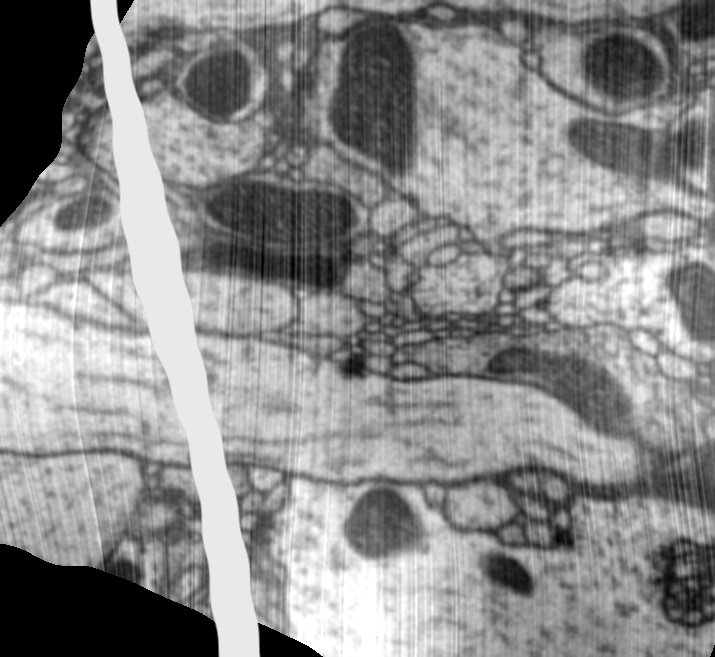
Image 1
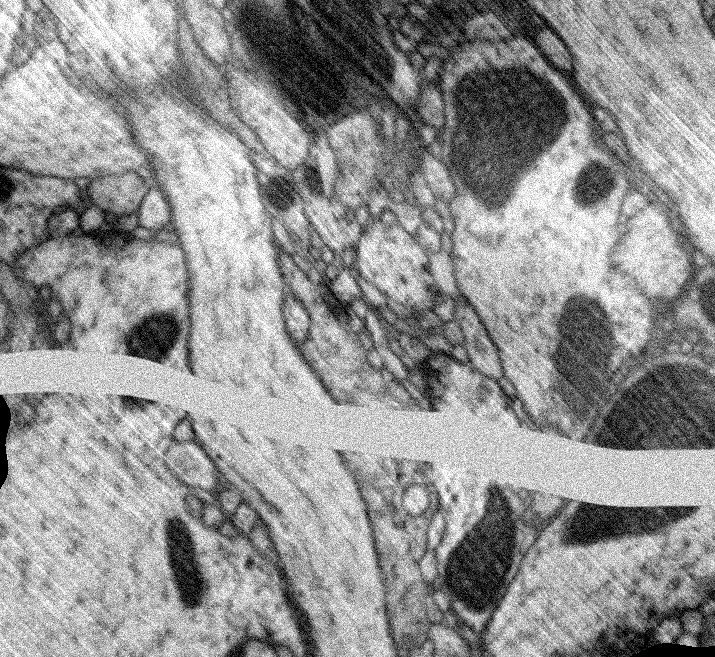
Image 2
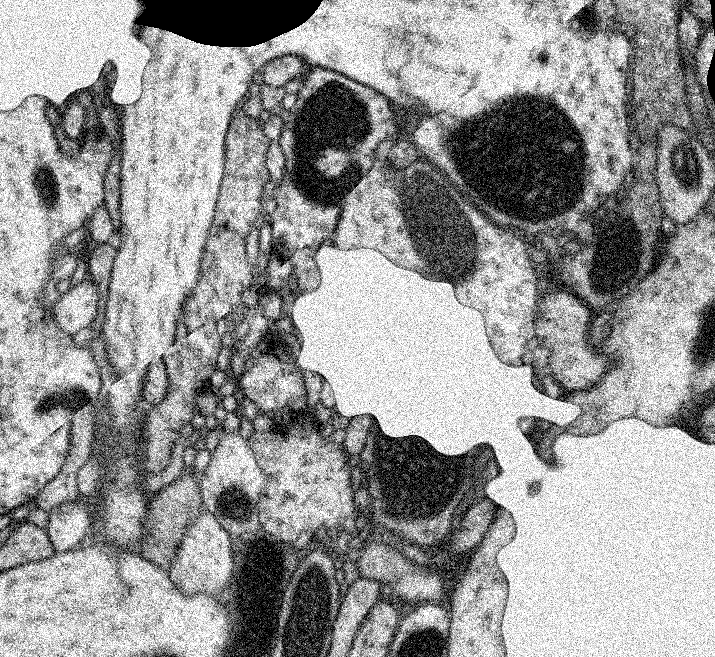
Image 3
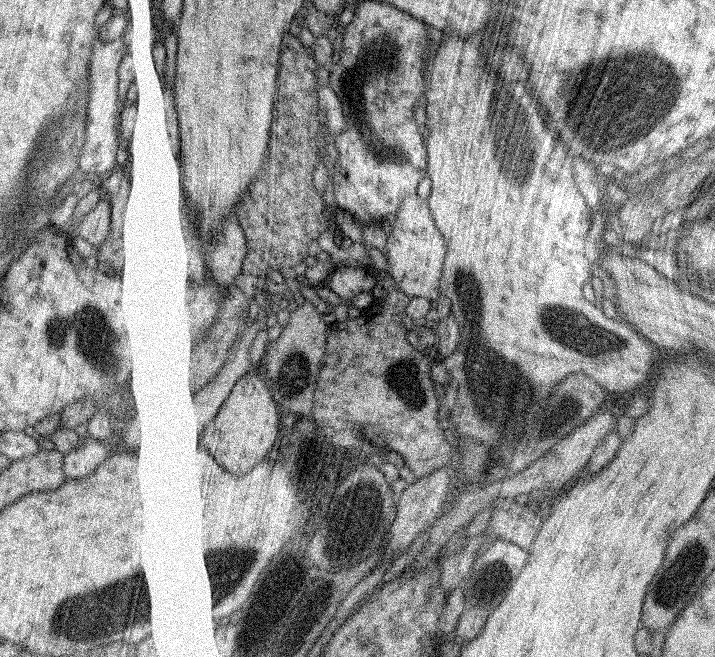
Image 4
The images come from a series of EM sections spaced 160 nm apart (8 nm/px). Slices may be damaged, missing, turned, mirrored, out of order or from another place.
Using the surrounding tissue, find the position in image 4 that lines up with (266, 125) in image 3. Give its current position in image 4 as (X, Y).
(316, 49)

